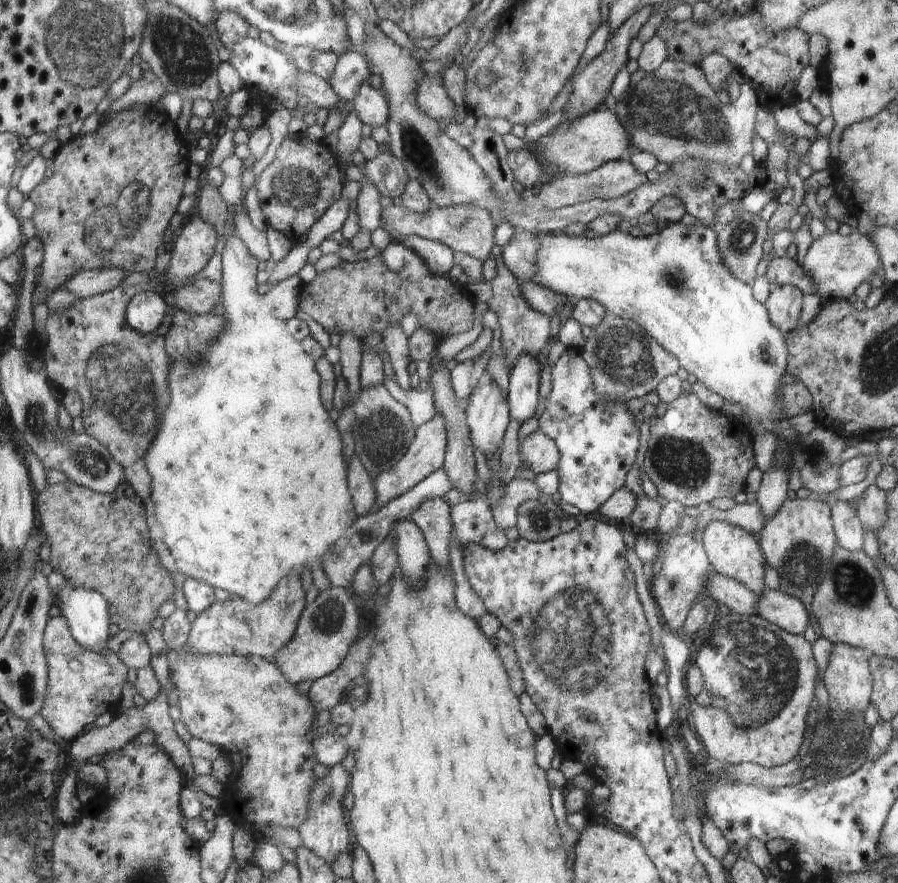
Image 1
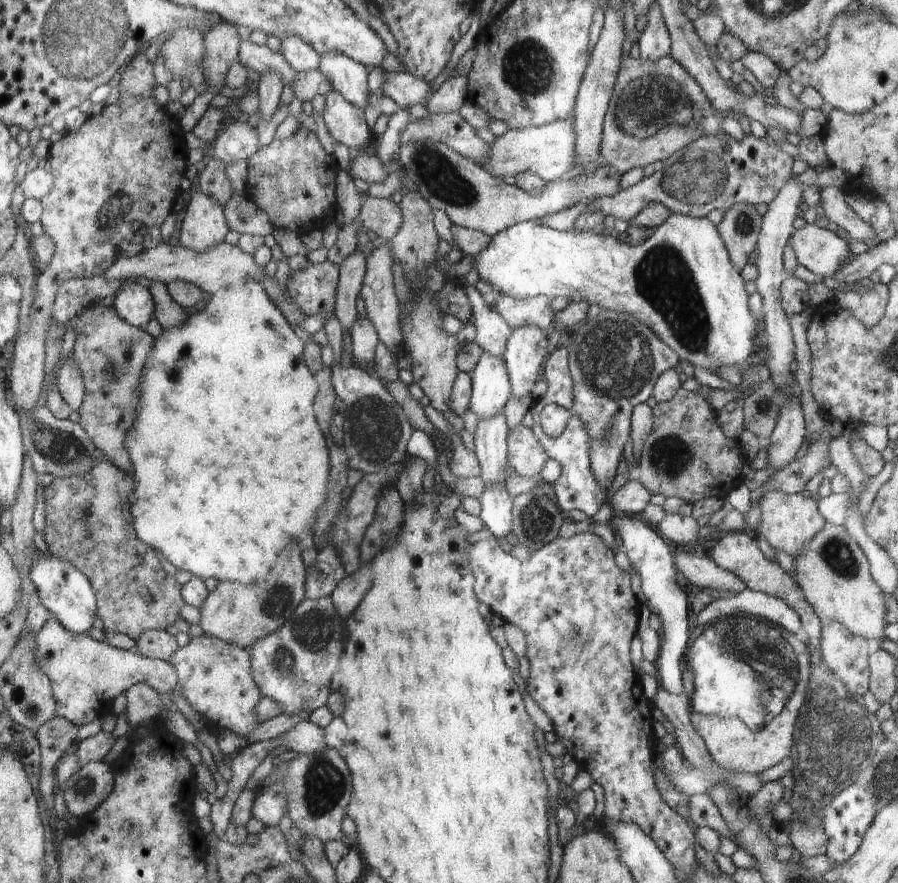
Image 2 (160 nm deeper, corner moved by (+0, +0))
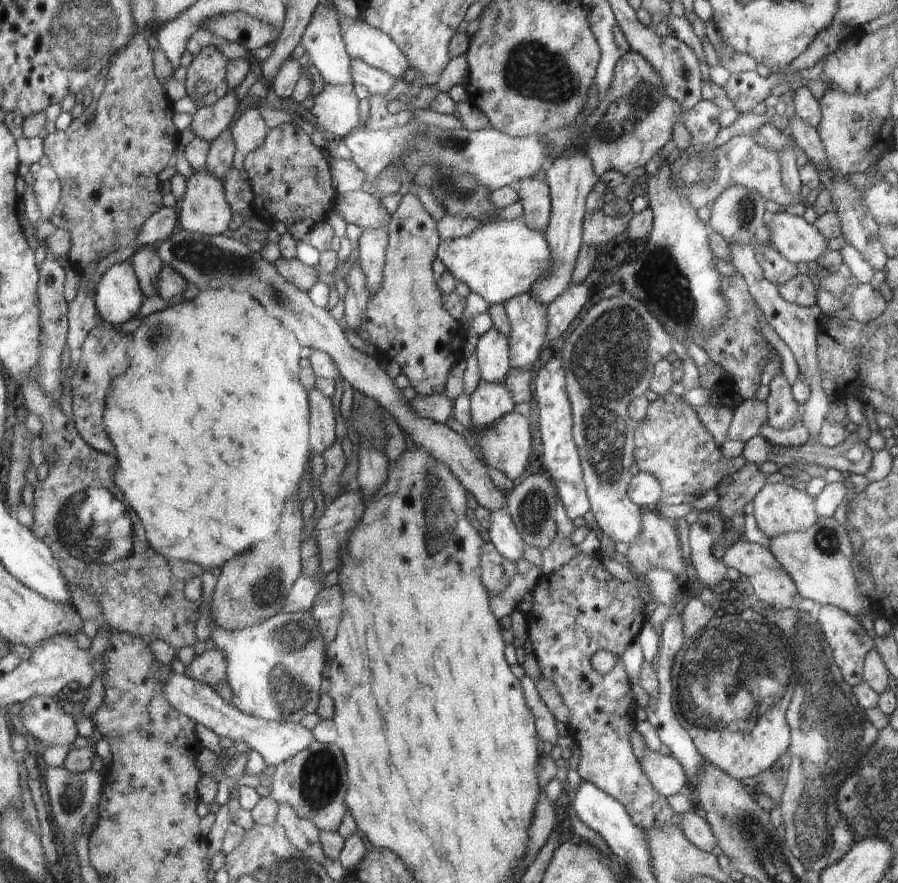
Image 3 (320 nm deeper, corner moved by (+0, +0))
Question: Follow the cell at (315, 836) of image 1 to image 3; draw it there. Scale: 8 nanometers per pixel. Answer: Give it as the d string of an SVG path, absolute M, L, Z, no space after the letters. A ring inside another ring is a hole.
M314 740L308 749L281 762L272 776L270 797L278 804L288 803L300 818L312 821L322 831L336 832L346 814L345 794L348 792L348 764L336 743Z

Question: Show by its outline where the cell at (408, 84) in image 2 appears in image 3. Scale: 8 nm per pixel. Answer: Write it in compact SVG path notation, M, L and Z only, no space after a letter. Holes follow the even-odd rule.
M350 58L349 75L352 84L362 84L370 94L384 96L397 81L392 75L370 66L364 59Z

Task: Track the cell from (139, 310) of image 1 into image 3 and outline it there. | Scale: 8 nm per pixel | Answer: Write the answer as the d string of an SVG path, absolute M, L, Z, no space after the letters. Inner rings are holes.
M128 261L113 264L101 276L96 289L99 314L114 325L136 317L146 299L137 270Z

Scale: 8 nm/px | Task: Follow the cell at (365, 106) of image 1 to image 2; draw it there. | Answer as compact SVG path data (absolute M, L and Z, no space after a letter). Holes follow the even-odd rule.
M322 53L318 69L345 99L364 110L368 107L366 97L370 93L366 86L370 70L363 64L342 53Z

